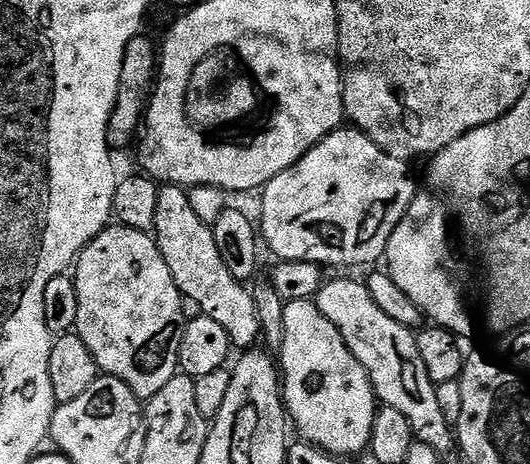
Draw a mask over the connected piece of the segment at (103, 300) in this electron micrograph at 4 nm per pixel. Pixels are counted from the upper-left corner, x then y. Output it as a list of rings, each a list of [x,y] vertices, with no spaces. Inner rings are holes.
[[[119,222],[113,223],[111,226],[103,228],[81,250],[74,265],[74,279],[76,281],[76,289],[78,290],[78,322],[74,329],[75,335],[80,336],[82,342],[86,342],[86,350],[90,350],[90,354],[94,354],[96,367],[103,375],[113,376],[122,382],[126,382],[126,386],[130,386],[130,390],[134,390],[134,394],[142,402],[151,400],[154,394],[158,394],[158,390],[162,390],[162,386],[166,386],[166,382],[170,382],[170,378],[178,375],[180,347],[182,346],[182,334],[184,333],[184,325],[186,323],[186,315],[184,316],[186,301],[180,295],[178,286],[170,274],[170,266],[166,266],[166,258],[162,258],[155,239],[147,232],[139,232],[133,228],[126,228]]]

